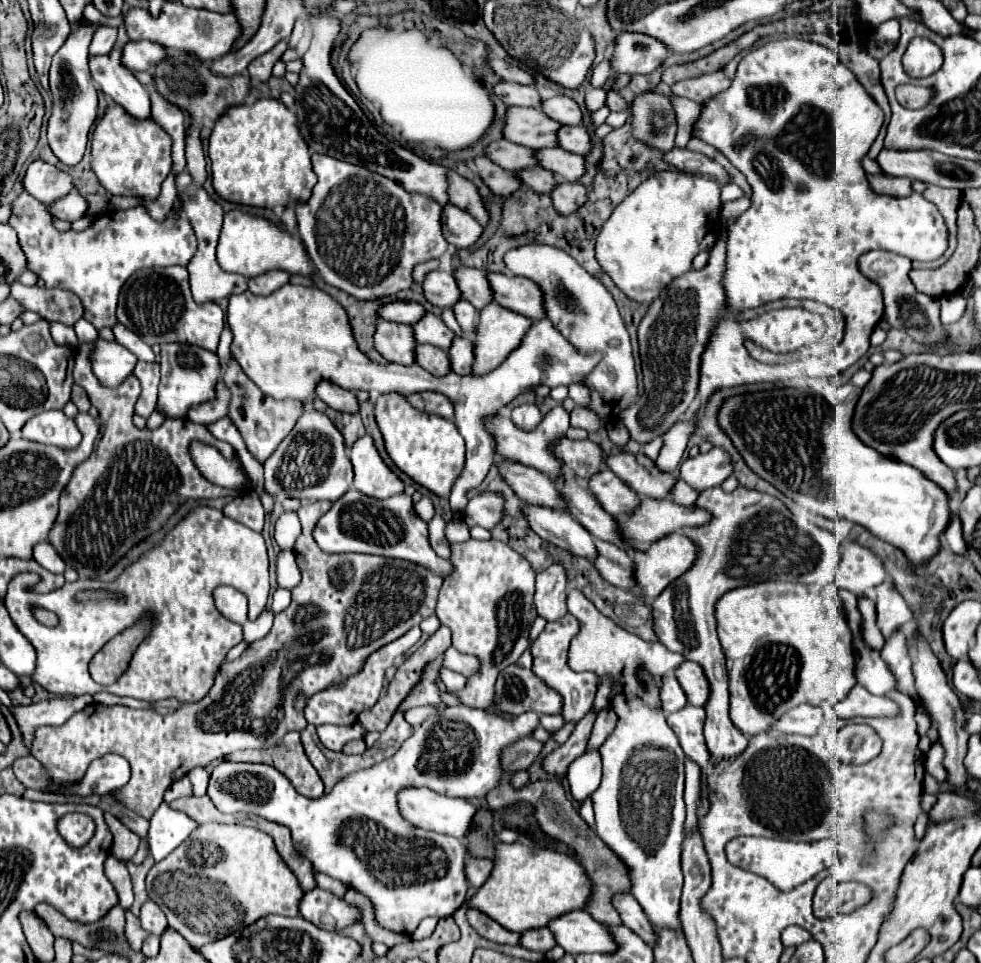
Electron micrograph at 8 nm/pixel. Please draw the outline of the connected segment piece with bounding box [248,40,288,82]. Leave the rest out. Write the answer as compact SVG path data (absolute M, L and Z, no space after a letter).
M282 40L282 42L278 42L270 52L262 54L260 58L256 58L256 60L248 66L250 78L258 78L260 82L268 82L268 78L270 78L270 74L272 74L272 66L280 60L280 56L282 56L282 52L284 52L286 48L288 48L288 42Z

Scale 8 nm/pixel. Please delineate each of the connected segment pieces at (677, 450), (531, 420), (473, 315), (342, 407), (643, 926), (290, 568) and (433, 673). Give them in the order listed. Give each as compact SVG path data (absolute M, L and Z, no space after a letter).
M686 412L684 420L676 422L666 434L664 434L664 446L656 458L656 466L664 472L674 472L680 466L680 458L686 450L688 436L694 432L694 412Z
M524 404L512 410L512 422L520 430L534 430L540 424L540 420L542 420L542 414L536 404Z
M460 298L460 302L456 302L456 306L452 310L454 310L454 316L456 316L456 320L458 320L458 324L462 326L464 332L474 332L476 330L478 312L468 300Z
M318 382L314 394L316 394L316 398L326 402L334 410L358 412L358 400L356 400L354 392L340 390L340 386L336 386L334 382Z
M616 894L616 898L612 898L612 904L616 906L616 910L620 910L620 920L624 926L628 926L630 930L634 930L640 938L644 938L646 944L654 944L654 932L652 926L644 914L644 910L640 908L640 904L636 902L636 898L632 898L632 894Z
M281 551L276 556L276 578L280 588L294 588L300 582L300 570L293 551Z
M436 658L424 666L420 682L404 698L404 702L400 704L400 710L412 708L412 706L432 706L432 704L436 706L438 704L438 688L434 686L434 682L438 680L440 662L442 662L442 658Z

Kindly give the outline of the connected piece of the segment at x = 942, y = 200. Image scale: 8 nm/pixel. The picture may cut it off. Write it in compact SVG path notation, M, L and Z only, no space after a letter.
M928 186L926 190L924 190L924 196L932 202L932 204L936 204L936 208L940 210L940 214L944 216L944 222L946 222L946 226L948 226L948 232L950 232L950 240L948 240L948 250L944 252L944 256L942 258L938 258L938 260L934 260L934 262L930 262L930 264L916 264L914 268L938 268L938 266L942 266L948 258L950 258L950 254L954 252L954 246L956 246L956 236L957 236L957 209L958 204L960 204L960 190L954 190L954 188L940 188L940 186Z

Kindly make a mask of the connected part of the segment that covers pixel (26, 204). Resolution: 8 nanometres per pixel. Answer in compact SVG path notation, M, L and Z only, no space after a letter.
M22 192L16 202L12 204L12 216L6 222L12 226L18 234L20 248L24 250L28 270L32 270L38 278L46 282L46 288L60 288L60 290L70 290L74 292L84 306L84 318L94 324L98 330L104 326L114 326L116 320L116 302L122 284L128 280L128 276L140 268L150 268L150 266L188 266L192 256L196 254L196 236L194 230L184 214L170 216L164 222L156 222L148 216L148 212L142 206L130 208L130 210L112 210L104 214L100 220L94 220L86 230L82 232L58 232L52 226L52 218L42 202L32 198L30 194Z

